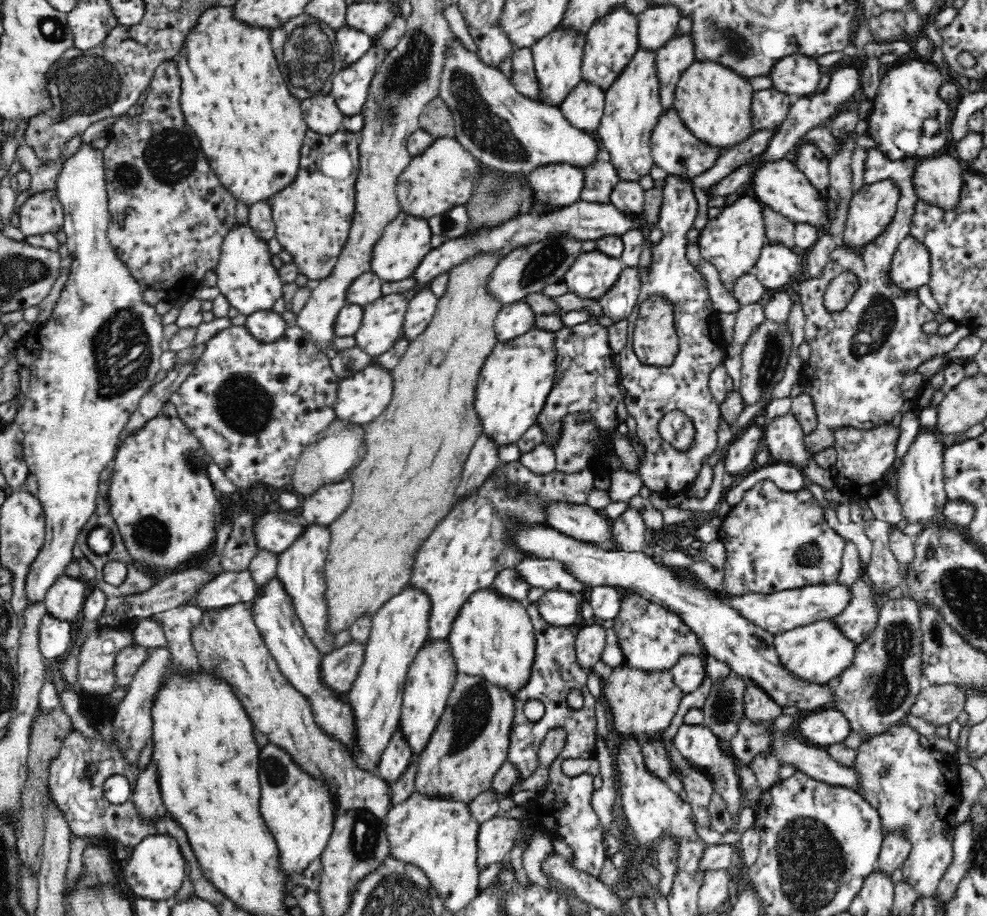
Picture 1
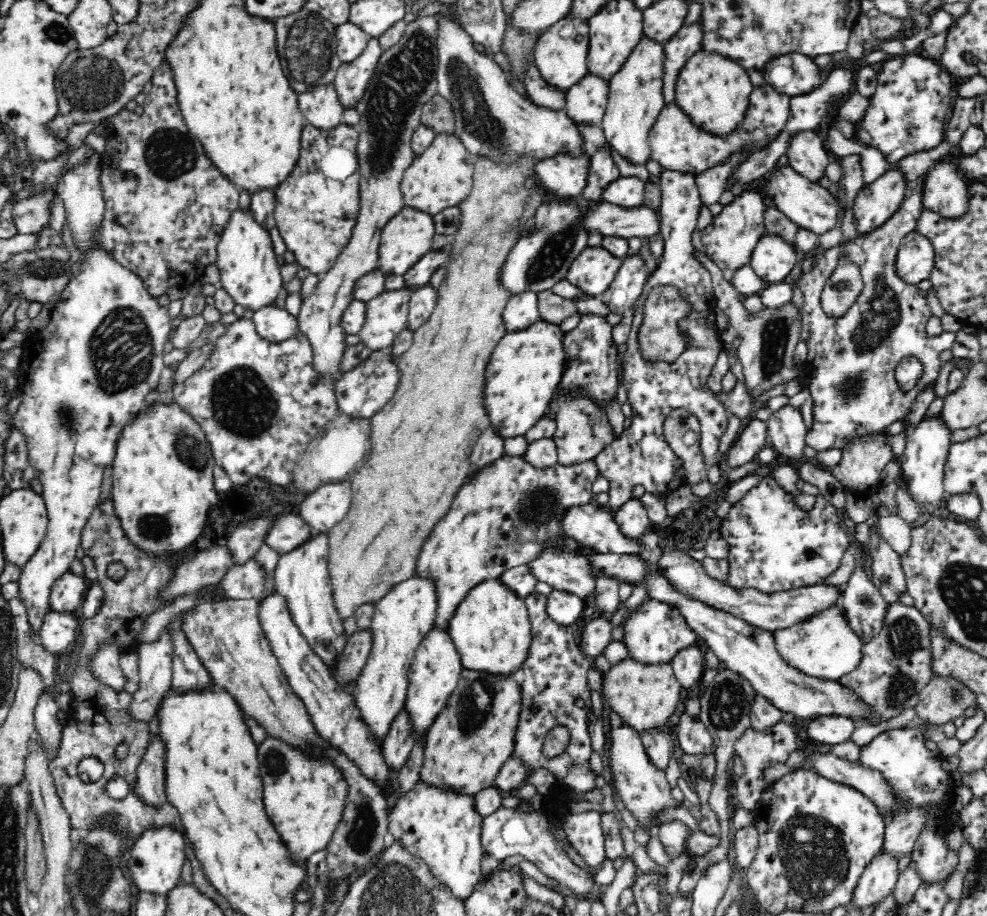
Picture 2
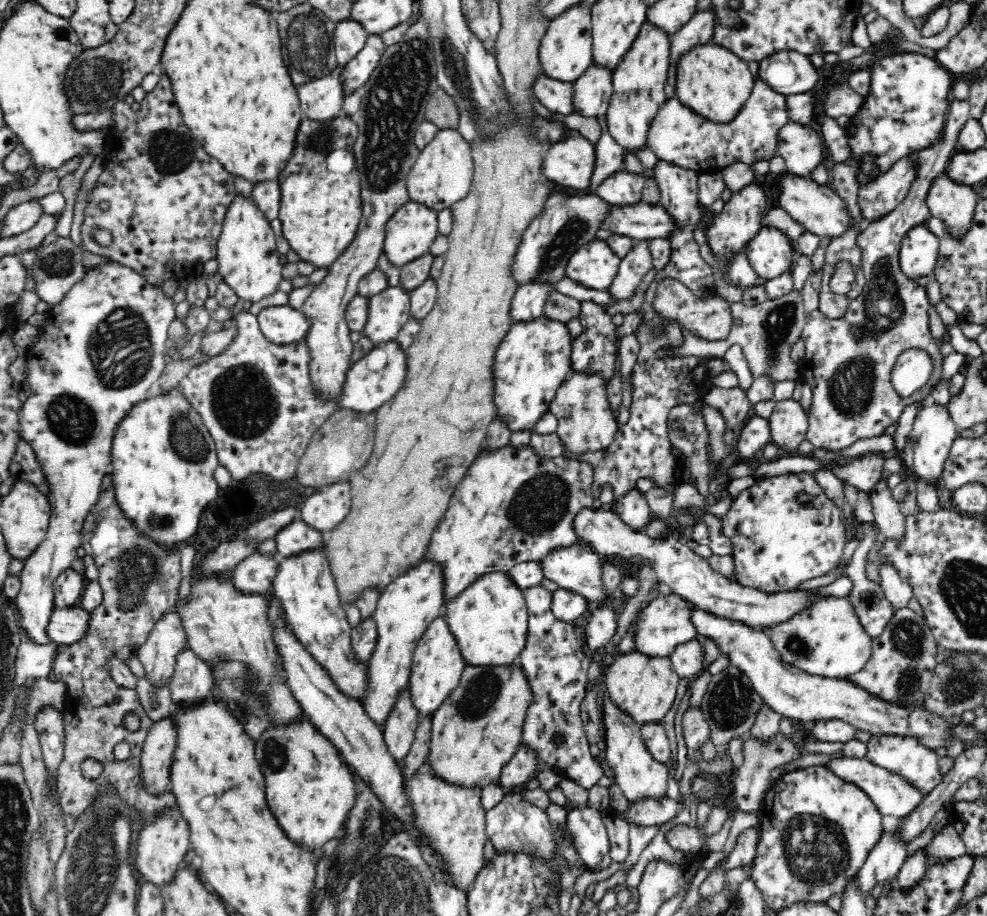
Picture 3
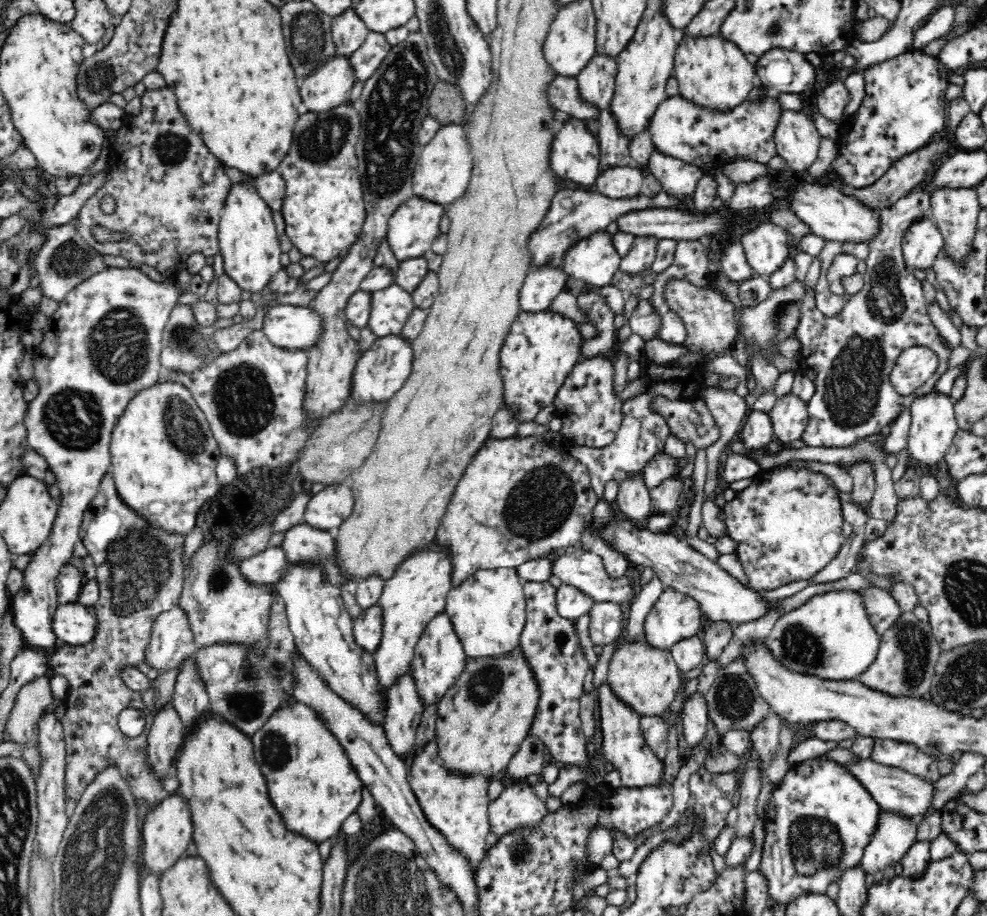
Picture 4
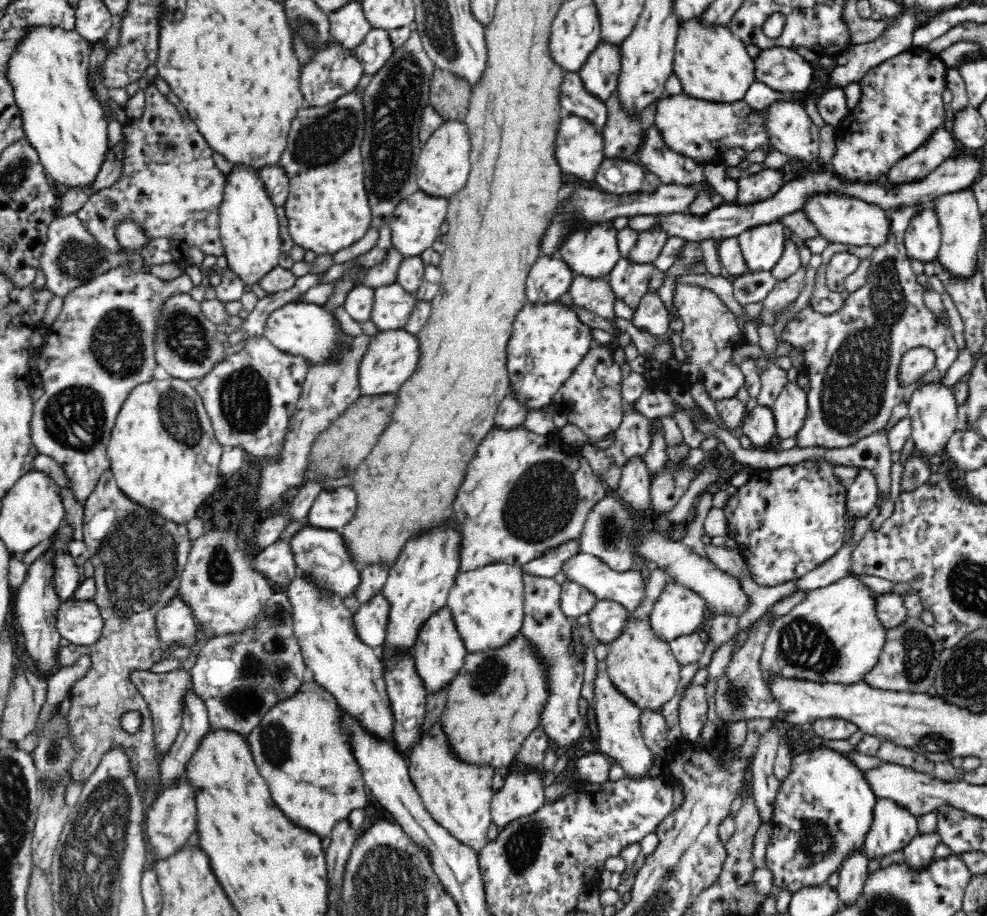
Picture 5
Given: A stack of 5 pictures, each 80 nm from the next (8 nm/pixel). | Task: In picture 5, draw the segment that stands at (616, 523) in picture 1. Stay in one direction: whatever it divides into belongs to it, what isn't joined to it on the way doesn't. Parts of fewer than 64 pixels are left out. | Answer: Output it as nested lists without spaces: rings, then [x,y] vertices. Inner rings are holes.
[[[642,455],[631,456],[621,466],[621,477],[616,494],[626,501],[630,509],[649,511],[651,506],[650,470]]]

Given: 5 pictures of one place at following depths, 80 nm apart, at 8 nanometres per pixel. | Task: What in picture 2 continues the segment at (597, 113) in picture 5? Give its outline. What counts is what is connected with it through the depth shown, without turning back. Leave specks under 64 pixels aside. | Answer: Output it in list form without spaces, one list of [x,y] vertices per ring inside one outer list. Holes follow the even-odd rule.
[[[530,66],[524,88],[532,102],[538,106],[566,112],[566,94],[567,90],[560,86],[552,85],[542,77],[542,73],[536,66]]]

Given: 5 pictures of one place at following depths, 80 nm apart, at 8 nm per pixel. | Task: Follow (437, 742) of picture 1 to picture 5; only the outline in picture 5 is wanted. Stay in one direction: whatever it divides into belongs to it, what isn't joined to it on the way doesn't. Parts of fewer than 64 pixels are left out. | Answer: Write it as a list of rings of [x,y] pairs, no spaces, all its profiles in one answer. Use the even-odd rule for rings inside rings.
[[[518,631],[506,646],[494,650],[467,653],[464,664],[451,682],[446,706],[440,722],[449,734],[454,753],[469,763],[490,763],[496,769],[510,768],[526,738],[541,726],[546,702],[551,696],[549,666],[541,651],[522,631]]]

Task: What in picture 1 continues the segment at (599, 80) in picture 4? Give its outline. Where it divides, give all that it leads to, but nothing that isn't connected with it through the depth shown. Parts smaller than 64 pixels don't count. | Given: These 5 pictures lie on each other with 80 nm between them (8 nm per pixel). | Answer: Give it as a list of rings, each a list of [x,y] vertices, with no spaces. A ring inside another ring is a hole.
[[[592,81],[579,82],[560,104],[561,111],[578,129],[593,134],[605,108],[606,91]]]

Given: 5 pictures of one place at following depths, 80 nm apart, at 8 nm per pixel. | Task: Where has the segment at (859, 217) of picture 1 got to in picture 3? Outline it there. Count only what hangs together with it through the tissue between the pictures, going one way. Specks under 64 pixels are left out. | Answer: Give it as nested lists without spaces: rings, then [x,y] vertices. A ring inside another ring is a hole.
[[[917,153],[905,156],[884,175],[858,190],[857,204],[866,223],[882,218],[904,200],[918,178],[919,169]]]

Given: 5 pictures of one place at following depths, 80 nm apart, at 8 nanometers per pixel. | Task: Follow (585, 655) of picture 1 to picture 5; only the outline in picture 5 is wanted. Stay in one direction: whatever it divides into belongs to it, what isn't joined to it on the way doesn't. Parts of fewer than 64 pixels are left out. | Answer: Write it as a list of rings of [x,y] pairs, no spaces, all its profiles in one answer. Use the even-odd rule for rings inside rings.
[[[597,599],[588,616],[593,637],[607,645],[620,636],[628,620],[628,609],[610,599]]]

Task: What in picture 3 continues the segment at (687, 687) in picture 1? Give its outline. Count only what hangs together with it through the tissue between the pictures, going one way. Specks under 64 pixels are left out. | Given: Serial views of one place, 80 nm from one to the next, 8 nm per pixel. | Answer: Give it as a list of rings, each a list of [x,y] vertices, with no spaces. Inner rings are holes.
[[[697,638],[678,644],[670,658],[681,679],[693,680],[706,669],[702,643]]]

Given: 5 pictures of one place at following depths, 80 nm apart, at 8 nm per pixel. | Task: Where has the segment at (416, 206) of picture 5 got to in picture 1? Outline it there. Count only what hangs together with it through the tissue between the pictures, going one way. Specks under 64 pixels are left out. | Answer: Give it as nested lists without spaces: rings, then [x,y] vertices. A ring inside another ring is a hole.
[[[401,211],[397,218],[385,226],[384,234],[373,253],[372,272],[380,276],[382,282],[400,281],[412,276],[414,269],[431,252],[431,232],[428,219]]]

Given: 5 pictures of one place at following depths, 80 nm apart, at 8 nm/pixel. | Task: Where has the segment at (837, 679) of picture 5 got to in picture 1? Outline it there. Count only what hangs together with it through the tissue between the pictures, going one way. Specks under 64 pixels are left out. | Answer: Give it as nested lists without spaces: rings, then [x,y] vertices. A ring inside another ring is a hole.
[[[826,617],[804,626],[773,634],[774,647],[781,662],[799,678],[809,682],[830,683],[855,664],[859,644],[846,636],[836,618]]]

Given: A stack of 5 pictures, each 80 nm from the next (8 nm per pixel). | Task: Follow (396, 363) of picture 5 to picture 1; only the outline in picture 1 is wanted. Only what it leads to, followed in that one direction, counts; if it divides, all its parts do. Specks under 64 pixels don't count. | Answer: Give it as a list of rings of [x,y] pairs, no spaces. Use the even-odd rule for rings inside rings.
[[[377,358],[371,361],[358,372],[339,379],[337,398],[335,402],[336,418],[348,419],[361,425],[372,422],[379,414],[384,412],[390,404],[394,392],[394,375],[390,369],[386,369],[377,362]]]

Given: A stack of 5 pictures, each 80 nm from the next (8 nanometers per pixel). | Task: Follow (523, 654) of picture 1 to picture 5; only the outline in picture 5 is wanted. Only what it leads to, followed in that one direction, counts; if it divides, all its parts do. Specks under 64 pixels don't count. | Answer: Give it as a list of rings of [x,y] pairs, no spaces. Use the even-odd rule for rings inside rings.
[[[496,561],[472,570],[459,571],[450,589],[447,605],[461,634],[466,651],[494,650],[521,630],[523,623],[524,570],[513,563]]]

